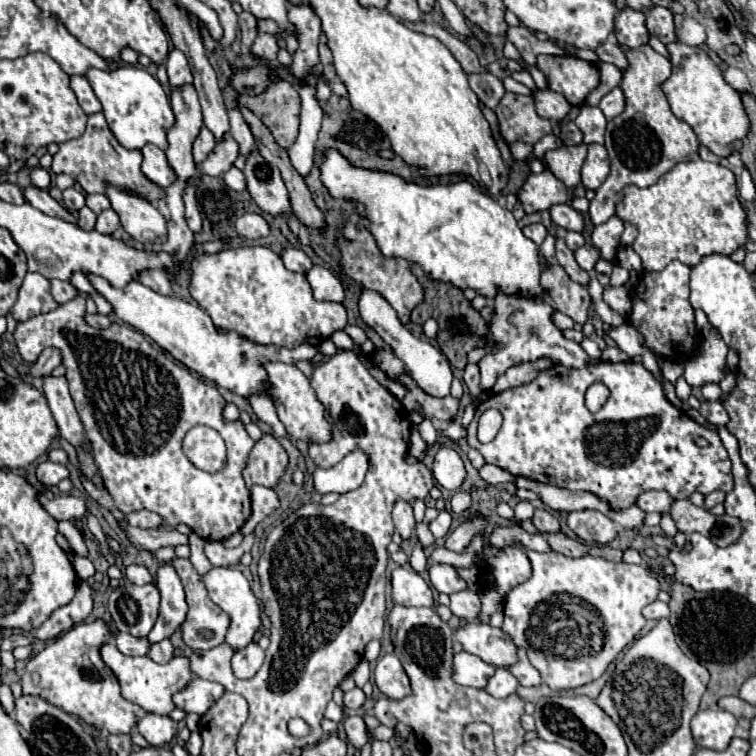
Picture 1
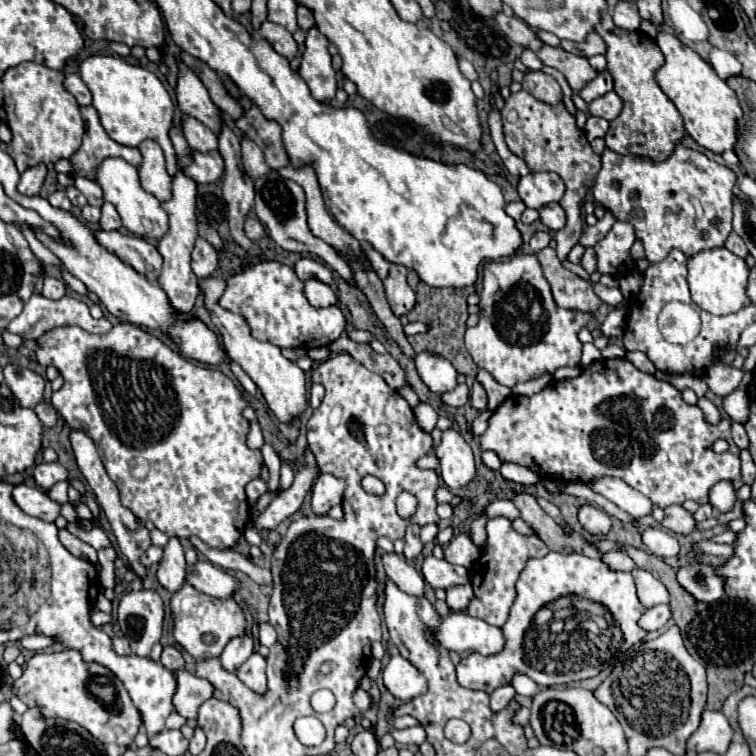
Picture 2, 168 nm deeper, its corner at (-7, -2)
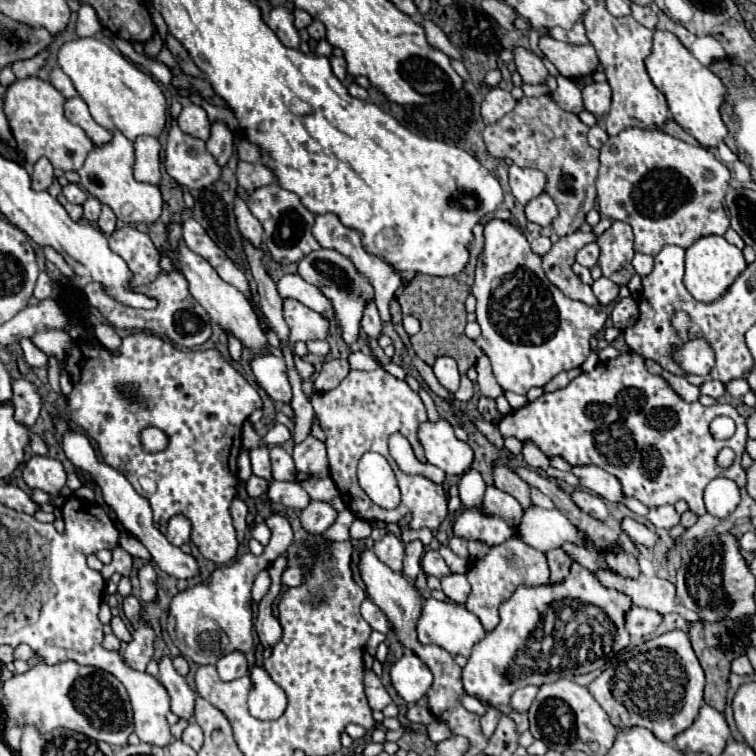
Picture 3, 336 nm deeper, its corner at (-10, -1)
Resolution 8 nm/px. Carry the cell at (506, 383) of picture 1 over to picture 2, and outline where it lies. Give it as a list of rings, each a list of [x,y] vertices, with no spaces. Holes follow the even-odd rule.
[[[543,373],[543,375],[539,375],[539,377],[535,377],[535,379],[517,383],[511,391],[513,391],[513,395],[535,395],[535,393],[539,393],[543,387],[547,387],[551,381],[553,381],[553,375],[551,375],[551,373]]]

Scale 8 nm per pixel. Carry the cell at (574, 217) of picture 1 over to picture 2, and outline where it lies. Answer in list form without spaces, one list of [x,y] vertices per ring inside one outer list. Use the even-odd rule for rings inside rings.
[[[549,203],[543,209],[539,209],[539,217],[553,231],[563,229],[565,221],[567,221],[567,215],[565,215],[565,211],[563,211],[563,207],[559,203]]]

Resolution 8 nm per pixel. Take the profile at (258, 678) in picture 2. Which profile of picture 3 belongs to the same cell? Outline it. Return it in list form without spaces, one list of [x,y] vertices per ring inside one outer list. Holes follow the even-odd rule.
[[[260,666],[252,668],[250,678],[252,678],[252,690],[248,698],[250,714],[262,721],[276,720],[282,716],[286,710],[284,690]]]

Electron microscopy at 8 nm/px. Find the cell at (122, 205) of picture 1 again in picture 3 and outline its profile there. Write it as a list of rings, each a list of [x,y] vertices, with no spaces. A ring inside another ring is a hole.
[[[114,130],[112,140],[104,146],[94,146],[86,160],[84,166],[78,170],[80,176],[80,186],[86,190],[90,196],[98,198],[102,204],[110,206],[112,212],[116,214],[118,220],[126,224],[138,224],[138,222],[156,222],[162,212],[162,194],[158,186],[138,182],[132,176],[132,164],[134,164],[134,148],[132,142],[120,132]]]

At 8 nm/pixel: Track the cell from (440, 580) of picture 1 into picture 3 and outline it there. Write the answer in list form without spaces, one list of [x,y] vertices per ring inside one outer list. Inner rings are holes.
[[[426,550],[424,552],[424,556],[422,556],[422,570],[426,574],[436,576],[436,578],[442,578],[442,576],[448,576],[450,574],[450,568],[446,566],[446,562],[438,554],[438,550]]]

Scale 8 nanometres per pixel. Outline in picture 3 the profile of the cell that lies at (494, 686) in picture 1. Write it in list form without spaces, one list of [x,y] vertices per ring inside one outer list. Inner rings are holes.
[[[488,708],[486,710],[486,714],[484,716],[480,716],[480,726],[482,726],[482,734],[486,736],[486,738],[490,738],[492,736],[492,732],[496,730],[496,724],[498,724],[498,718],[502,716],[502,712],[500,710],[496,710],[496,708]]]

